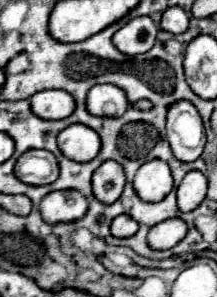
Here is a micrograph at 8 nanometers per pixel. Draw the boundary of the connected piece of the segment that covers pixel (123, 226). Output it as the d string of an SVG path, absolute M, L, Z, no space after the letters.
M122 214L122 216L116 216L114 222L112 222L112 234L116 238L130 238L138 232L138 222L134 222L130 216Z

